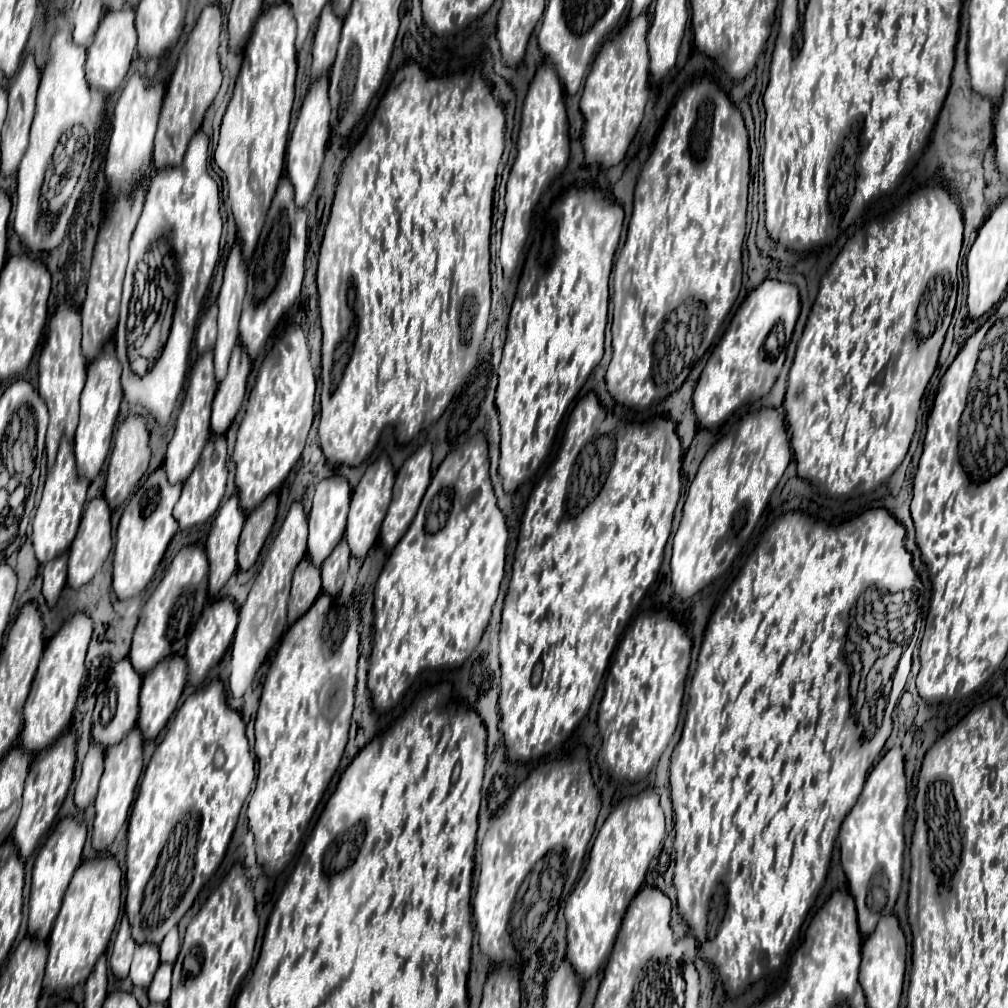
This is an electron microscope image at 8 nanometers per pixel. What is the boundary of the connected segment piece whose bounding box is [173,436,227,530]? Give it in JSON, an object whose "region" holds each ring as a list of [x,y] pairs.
{"region":[[[211,436],[203,454],[201,454],[201,460],[199,460],[199,466],[195,466],[193,474],[187,478],[187,482],[183,484],[183,494],[173,510],[173,516],[175,520],[179,522],[179,528],[181,530],[187,530],[191,526],[197,526],[197,524],[205,524],[219,508],[221,500],[223,500],[223,494],[225,494],[225,482],[227,482],[227,444],[225,444],[225,438],[215,438]]]}

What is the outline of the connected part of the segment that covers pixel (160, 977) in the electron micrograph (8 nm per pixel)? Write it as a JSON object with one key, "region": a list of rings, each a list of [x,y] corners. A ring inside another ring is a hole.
{"region":[[[167,964],[159,966],[159,970],[151,982],[151,988],[147,990],[151,1004],[165,1004],[167,1002],[167,998],[171,994],[171,972],[173,972],[173,966],[167,966]]]}

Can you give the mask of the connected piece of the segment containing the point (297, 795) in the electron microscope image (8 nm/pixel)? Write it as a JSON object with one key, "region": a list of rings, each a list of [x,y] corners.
{"region":[[[321,594],[315,606],[311,606],[311,610],[303,618],[299,618],[295,626],[287,630],[267,672],[255,720],[255,736],[257,736],[255,754],[259,758],[259,774],[255,792],[251,794],[247,808],[249,828],[257,844],[257,862],[261,868],[265,868],[267,874],[280,873],[285,864],[295,856],[307,830],[307,824],[310,823],[317,804],[321,802],[331,778],[339,768],[347,744],[349,722],[355,702],[355,672],[359,658],[357,646],[361,642],[361,634],[355,630],[359,628],[359,622],[361,620],[357,602],[343,598],[331,602],[327,594]]]}

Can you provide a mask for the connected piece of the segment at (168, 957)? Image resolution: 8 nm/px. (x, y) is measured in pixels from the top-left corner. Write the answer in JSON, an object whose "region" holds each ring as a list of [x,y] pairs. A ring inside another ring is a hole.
{"region":[[[171,930],[165,940],[161,942],[159,946],[159,952],[161,952],[161,962],[169,962],[169,964],[175,964],[177,956],[179,956],[179,950],[181,950],[181,940],[179,940],[179,934],[177,930]]]}

